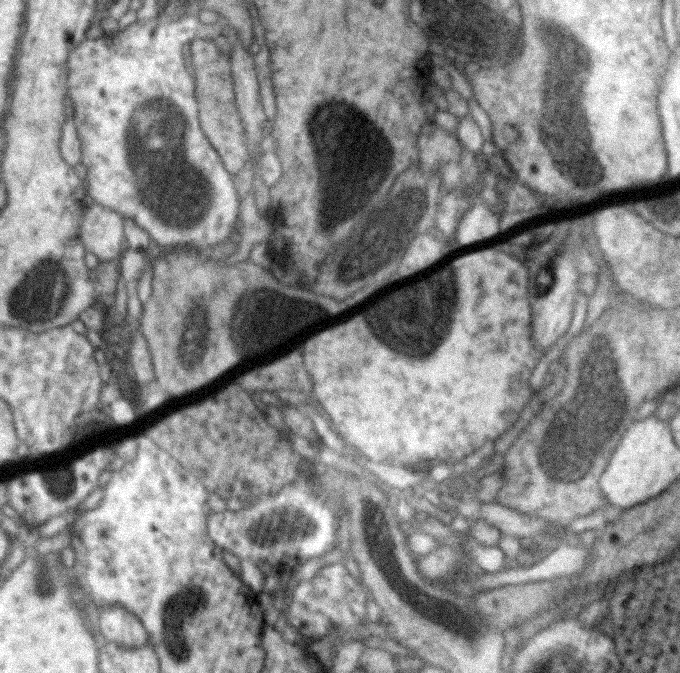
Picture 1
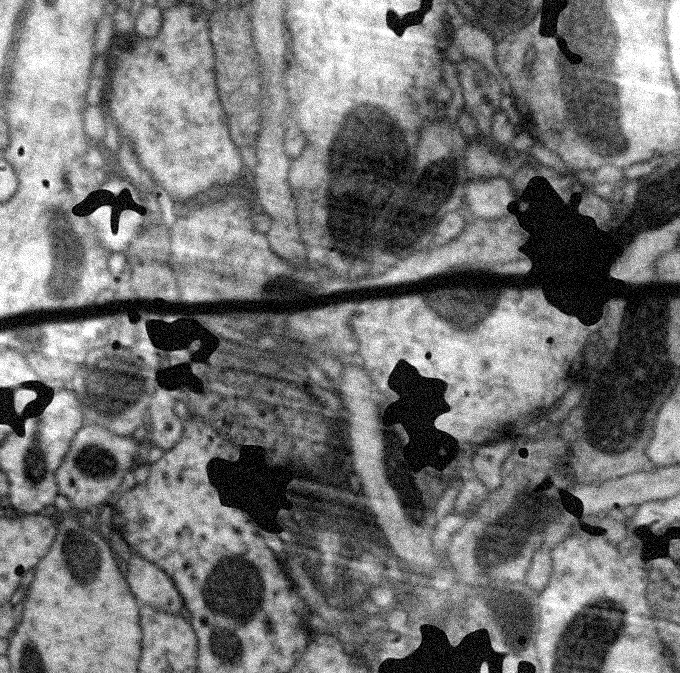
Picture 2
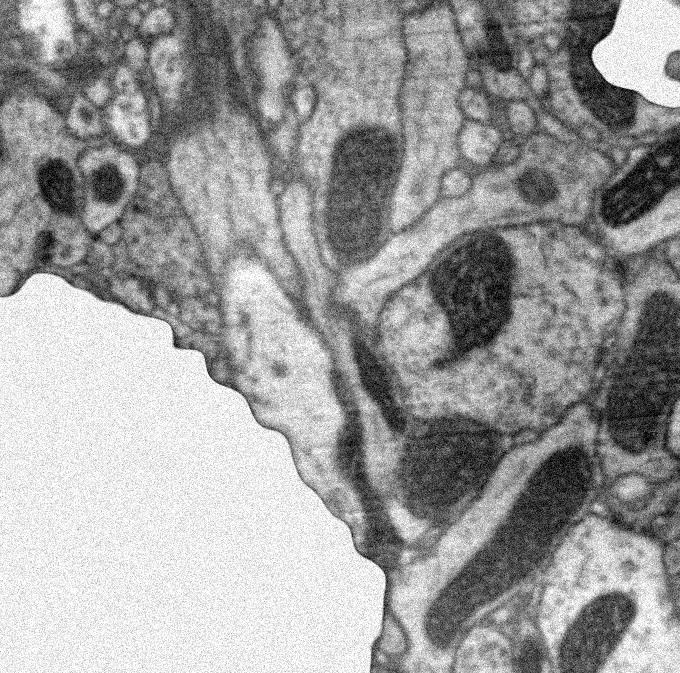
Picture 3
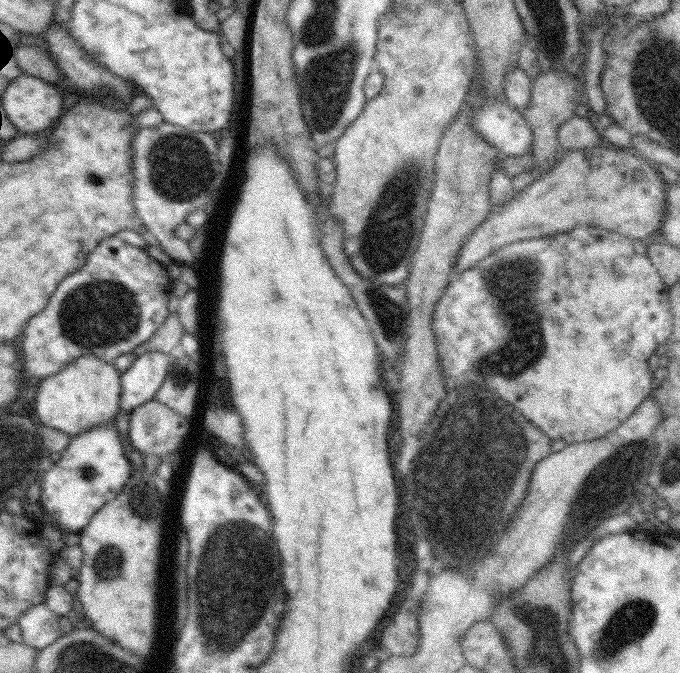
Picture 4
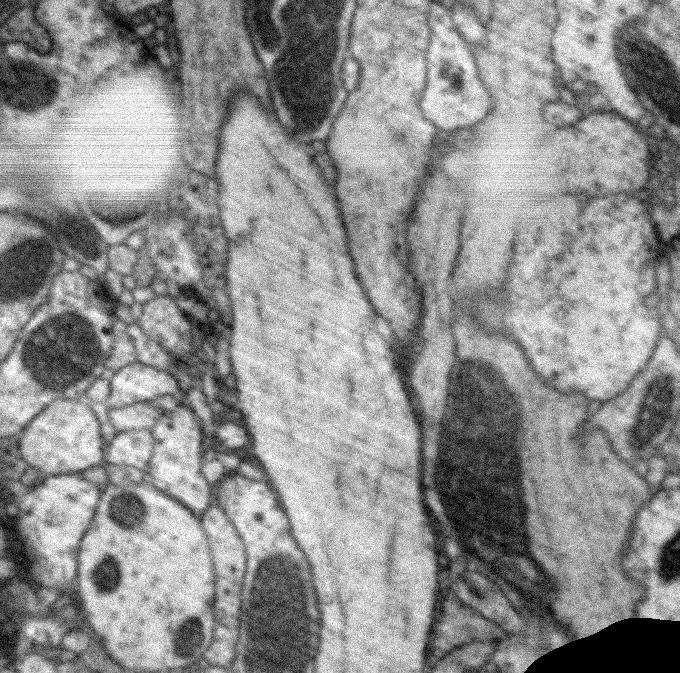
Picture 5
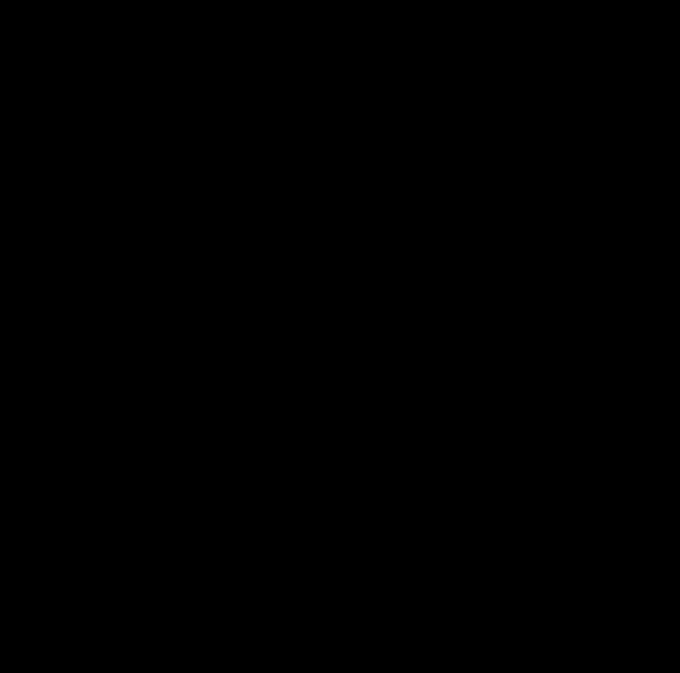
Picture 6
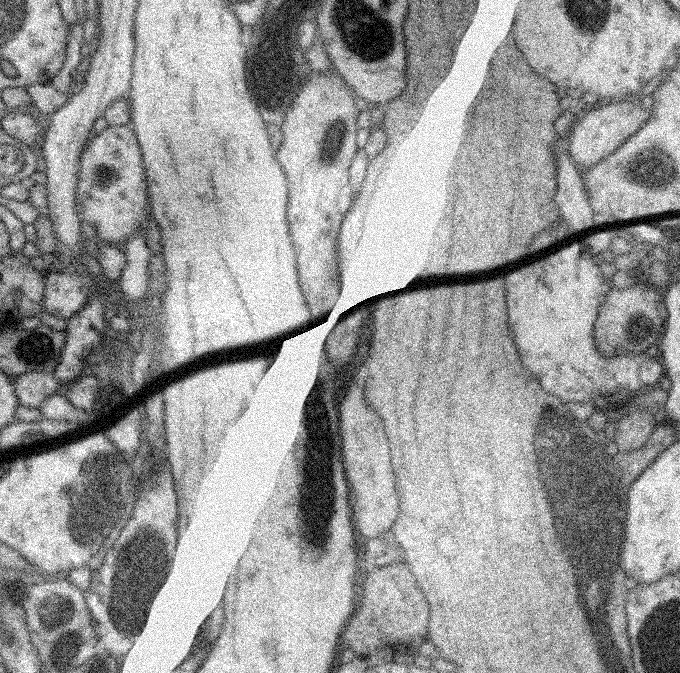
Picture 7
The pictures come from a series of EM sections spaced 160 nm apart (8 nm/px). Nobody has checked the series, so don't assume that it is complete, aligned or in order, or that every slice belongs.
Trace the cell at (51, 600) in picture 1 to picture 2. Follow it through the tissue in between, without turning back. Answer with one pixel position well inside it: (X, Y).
(74, 660)

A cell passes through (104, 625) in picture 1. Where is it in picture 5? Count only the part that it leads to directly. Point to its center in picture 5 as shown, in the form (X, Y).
(176, 468)

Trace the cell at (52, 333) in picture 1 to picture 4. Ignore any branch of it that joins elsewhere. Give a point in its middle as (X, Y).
(115, 306)

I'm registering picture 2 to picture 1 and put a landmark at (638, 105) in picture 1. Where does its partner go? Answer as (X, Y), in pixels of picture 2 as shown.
(657, 68)

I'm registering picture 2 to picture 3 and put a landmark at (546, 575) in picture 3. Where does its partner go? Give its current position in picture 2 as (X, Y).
(540, 585)

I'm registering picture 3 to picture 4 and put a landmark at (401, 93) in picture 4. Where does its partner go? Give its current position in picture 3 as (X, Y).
(343, 99)

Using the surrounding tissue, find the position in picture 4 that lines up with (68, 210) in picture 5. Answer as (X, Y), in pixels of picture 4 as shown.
(111, 181)

